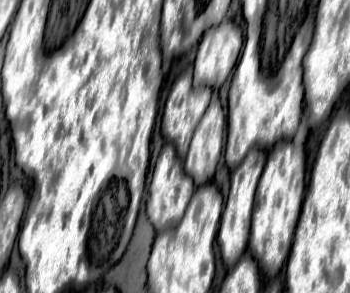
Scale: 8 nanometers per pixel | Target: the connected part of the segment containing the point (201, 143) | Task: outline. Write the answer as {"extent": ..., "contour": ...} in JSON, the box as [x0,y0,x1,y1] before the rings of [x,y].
{"extent":[183,89,225,185],"contour":[[[213,89],[207,113],[201,117],[193,133],[183,163],[185,173],[193,177],[195,185],[205,185],[213,179],[223,147],[225,147],[225,111],[219,103],[219,91]]]}

